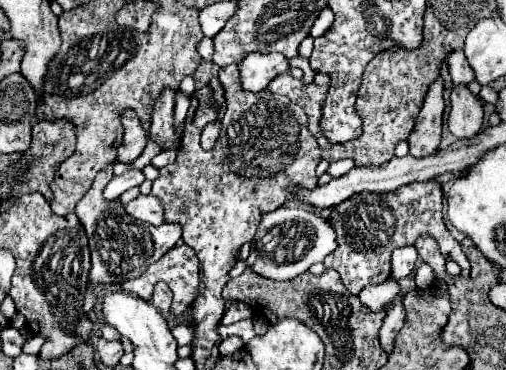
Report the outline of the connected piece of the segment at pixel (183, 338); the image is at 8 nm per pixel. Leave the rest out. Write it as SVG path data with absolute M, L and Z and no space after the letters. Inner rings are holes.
M178 325L174 326L172 330L170 330L172 336L176 338L176 342L178 342L178 346L184 346L184 344L190 344L190 340L194 338L194 334L192 334L192 328L190 326Z

